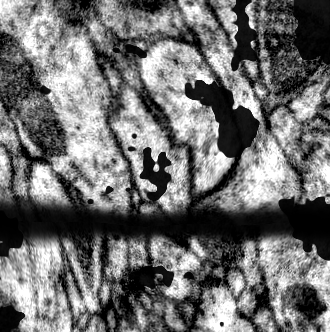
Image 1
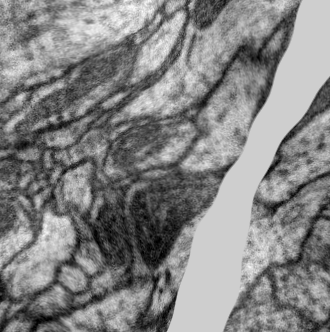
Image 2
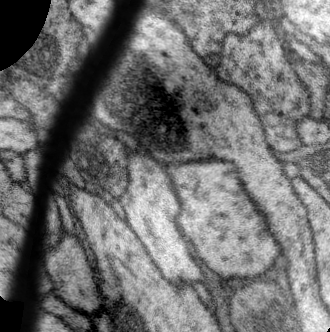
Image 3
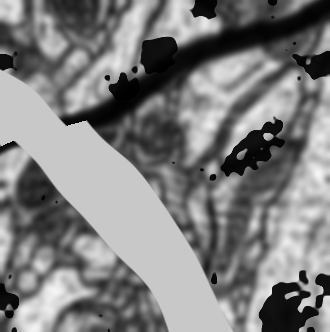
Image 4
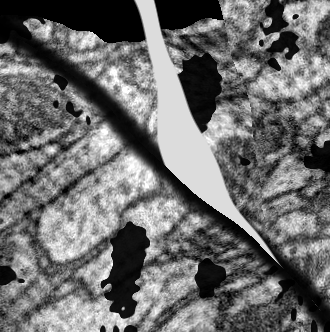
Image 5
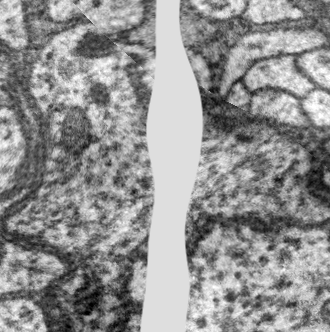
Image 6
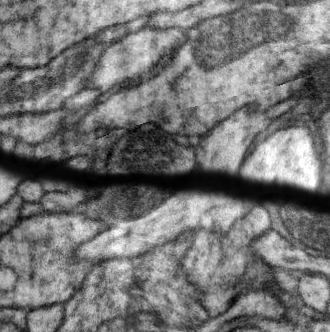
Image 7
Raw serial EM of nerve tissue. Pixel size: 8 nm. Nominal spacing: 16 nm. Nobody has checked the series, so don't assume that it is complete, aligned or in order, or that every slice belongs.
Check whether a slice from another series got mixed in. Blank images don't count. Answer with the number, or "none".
6

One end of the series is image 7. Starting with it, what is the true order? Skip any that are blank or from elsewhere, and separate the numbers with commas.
7, 4, 2, 5, 1, 3

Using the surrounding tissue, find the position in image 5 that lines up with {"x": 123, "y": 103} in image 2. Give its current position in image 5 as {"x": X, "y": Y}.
{"x": 232, "y": 277}

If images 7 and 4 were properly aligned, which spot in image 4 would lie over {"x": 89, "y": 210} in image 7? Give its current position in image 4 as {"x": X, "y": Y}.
{"x": 21, "y": 226}

